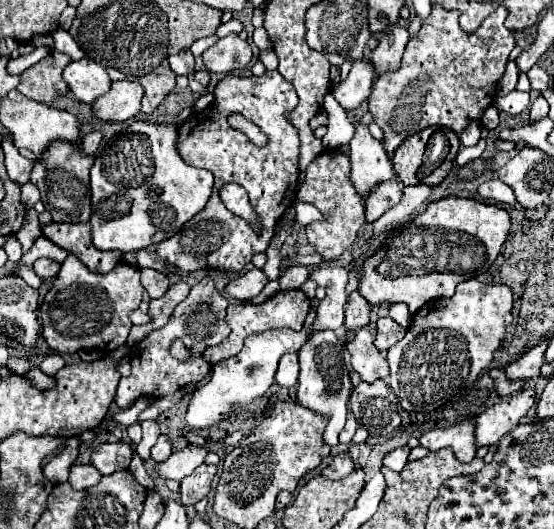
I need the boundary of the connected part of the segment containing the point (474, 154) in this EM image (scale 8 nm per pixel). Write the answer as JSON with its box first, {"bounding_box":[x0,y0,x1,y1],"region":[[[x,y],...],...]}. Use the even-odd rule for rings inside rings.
{"bounding_box":[455,129,489,167],"region":[[[483,129],[483,131],[481,131],[481,139],[479,139],[479,143],[477,143],[475,147],[461,147],[461,149],[459,149],[457,159],[455,159],[459,167],[463,167],[463,165],[467,165],[467,163],[471,163],[471,161],[475,161],[475,159],[479,159],[479,157],[483,155],[487,133],[489,133],[487,129]]]}

